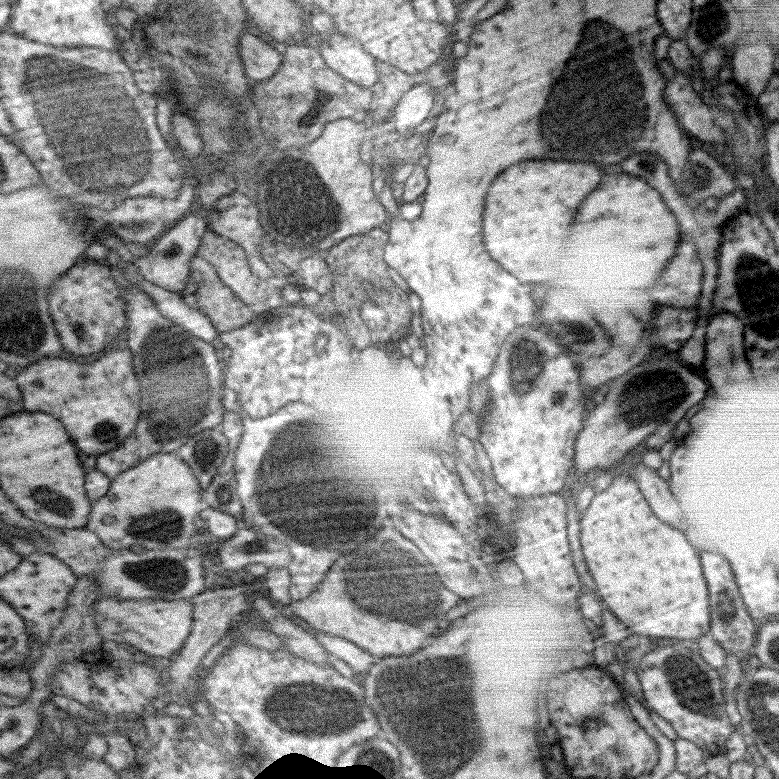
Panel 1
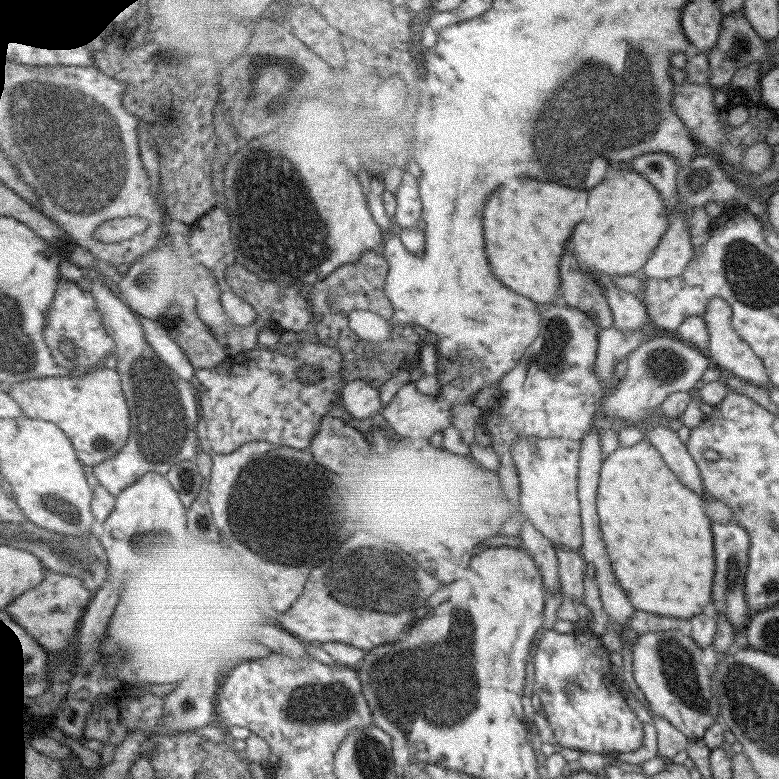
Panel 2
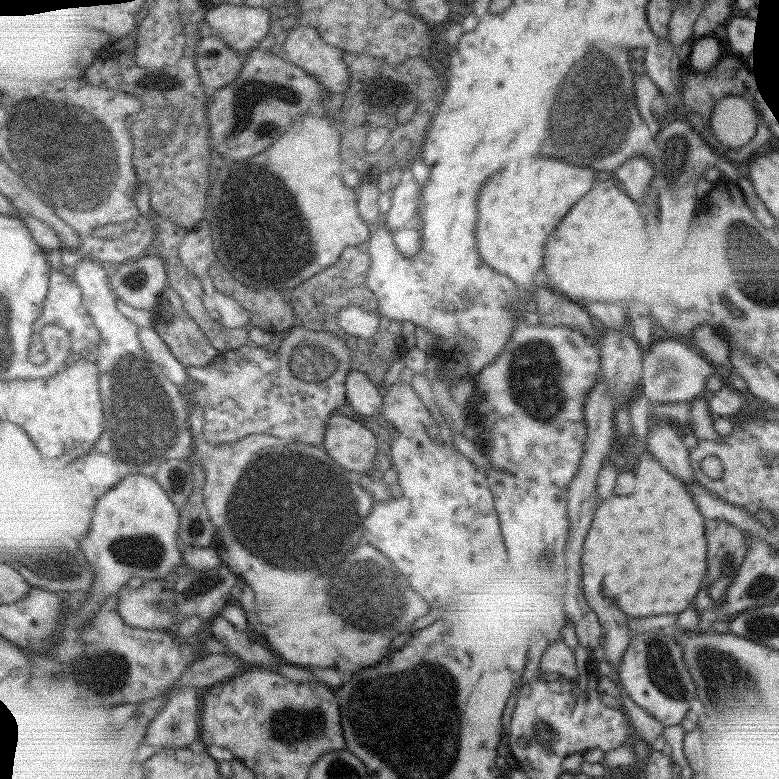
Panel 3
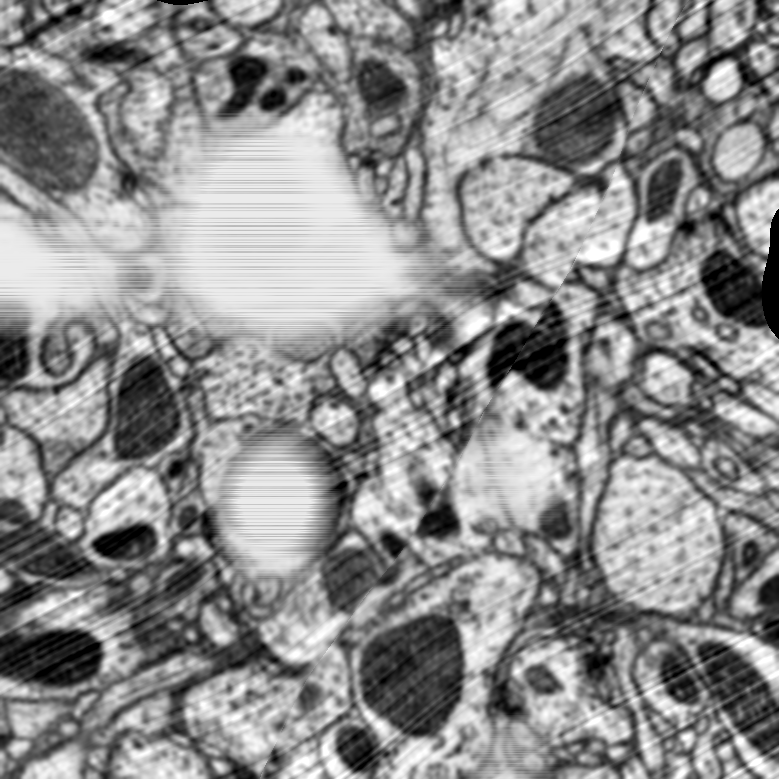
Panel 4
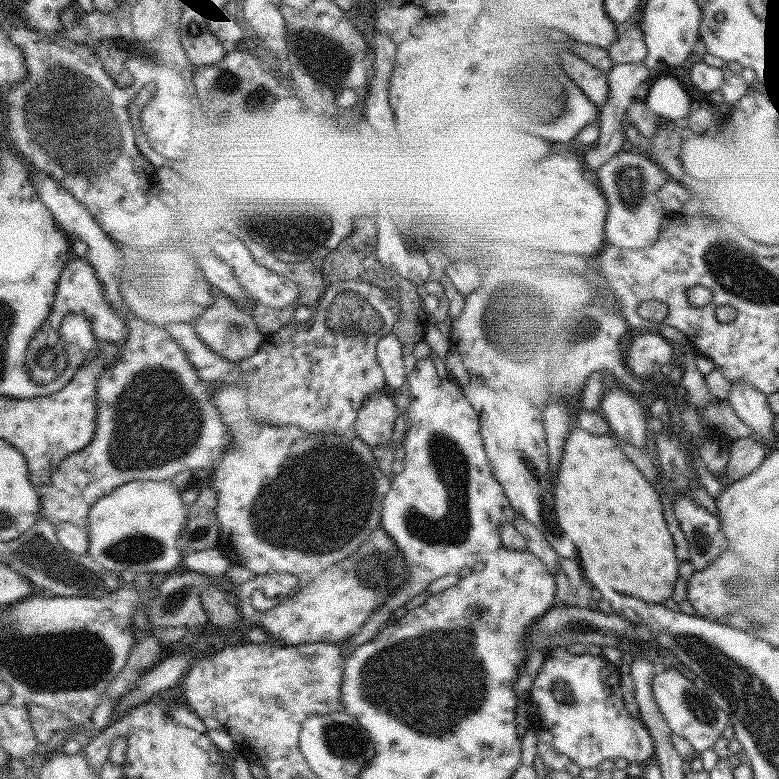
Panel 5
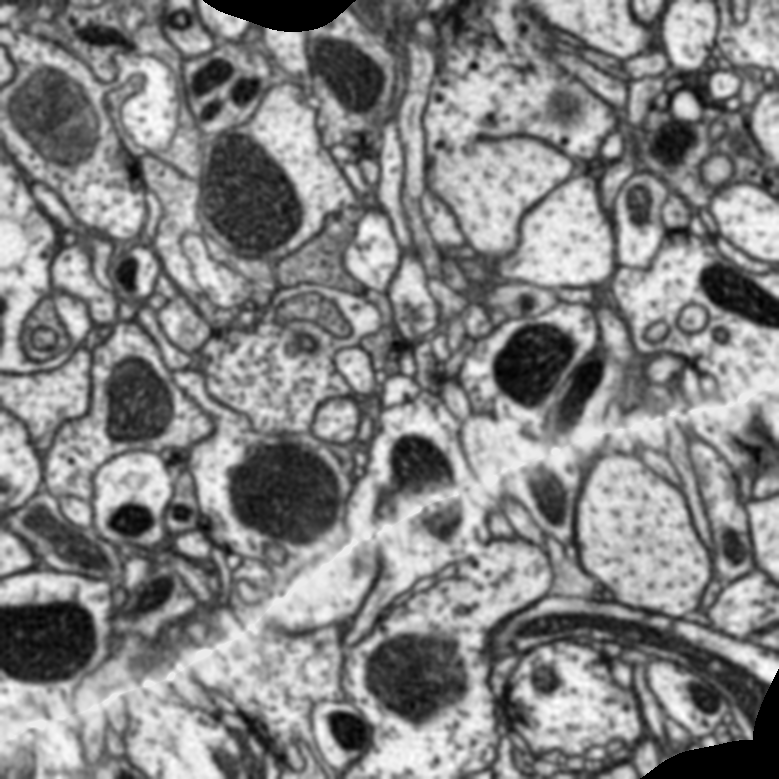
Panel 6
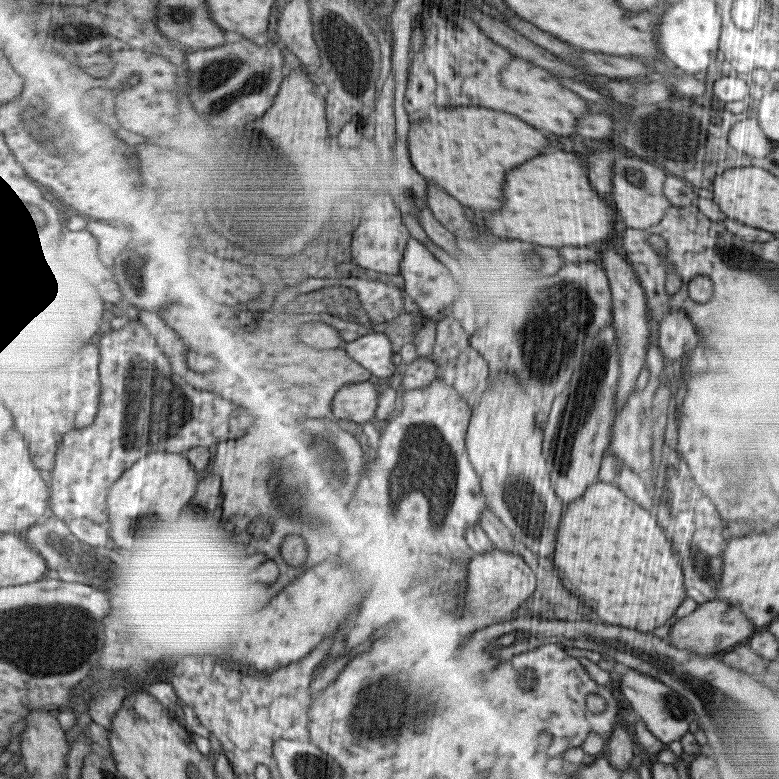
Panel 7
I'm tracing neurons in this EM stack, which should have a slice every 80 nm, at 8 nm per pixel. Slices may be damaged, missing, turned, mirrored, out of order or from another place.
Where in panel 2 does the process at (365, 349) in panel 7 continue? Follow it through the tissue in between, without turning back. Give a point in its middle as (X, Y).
(362, 398)

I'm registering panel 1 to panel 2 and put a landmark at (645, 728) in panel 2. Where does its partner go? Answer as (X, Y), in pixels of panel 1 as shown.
(659, 746)

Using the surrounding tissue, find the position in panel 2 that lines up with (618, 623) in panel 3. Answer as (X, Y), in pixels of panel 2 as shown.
(630, 619)

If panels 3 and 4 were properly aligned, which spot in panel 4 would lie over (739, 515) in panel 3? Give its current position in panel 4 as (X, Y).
(761, 514)

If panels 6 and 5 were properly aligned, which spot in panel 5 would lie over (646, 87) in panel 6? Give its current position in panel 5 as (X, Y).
(620, 75)

